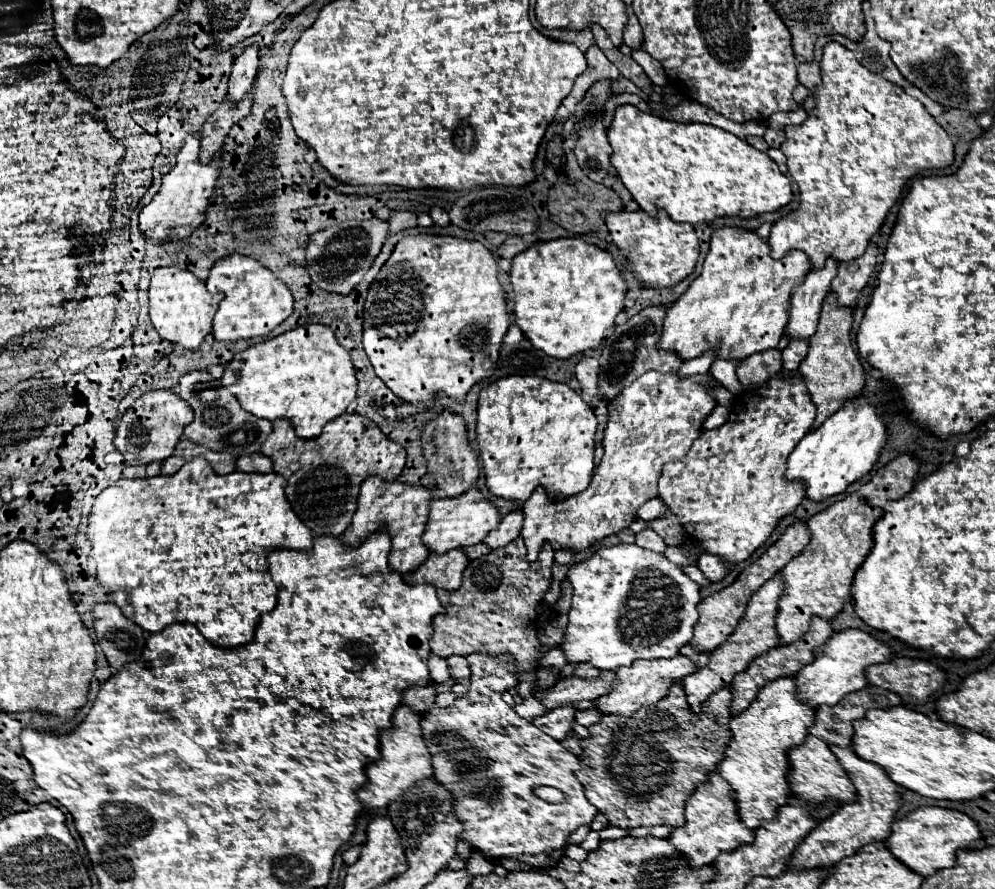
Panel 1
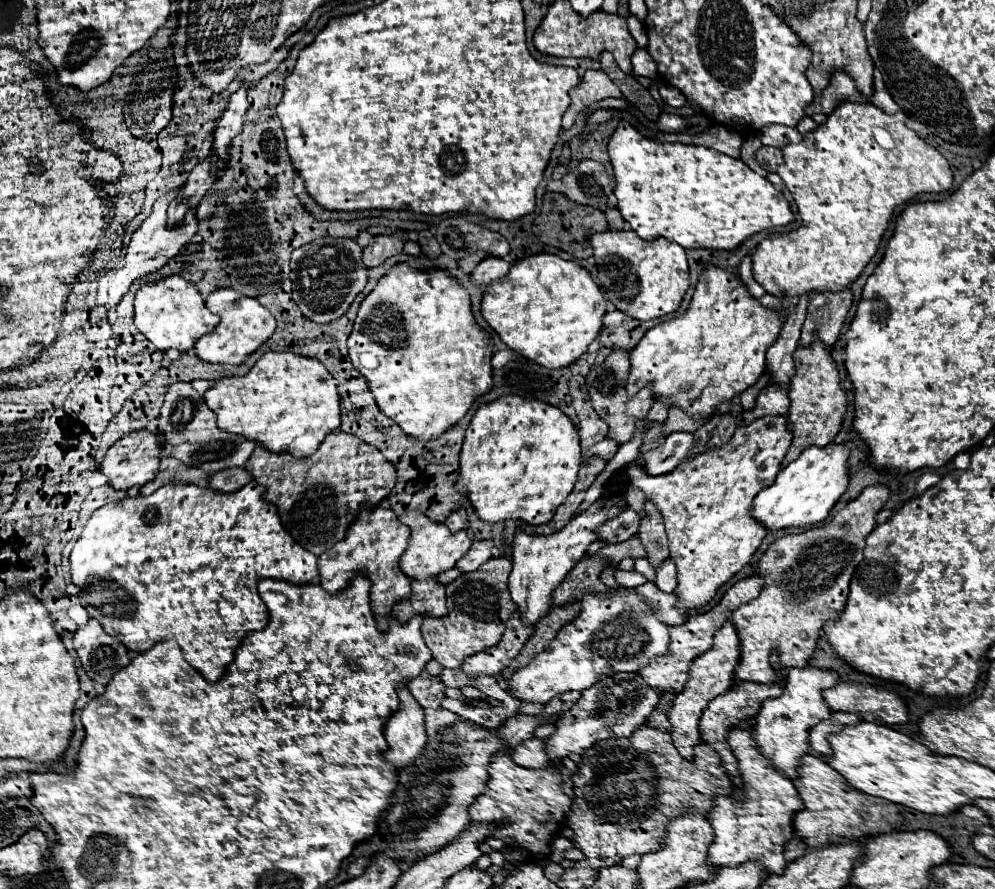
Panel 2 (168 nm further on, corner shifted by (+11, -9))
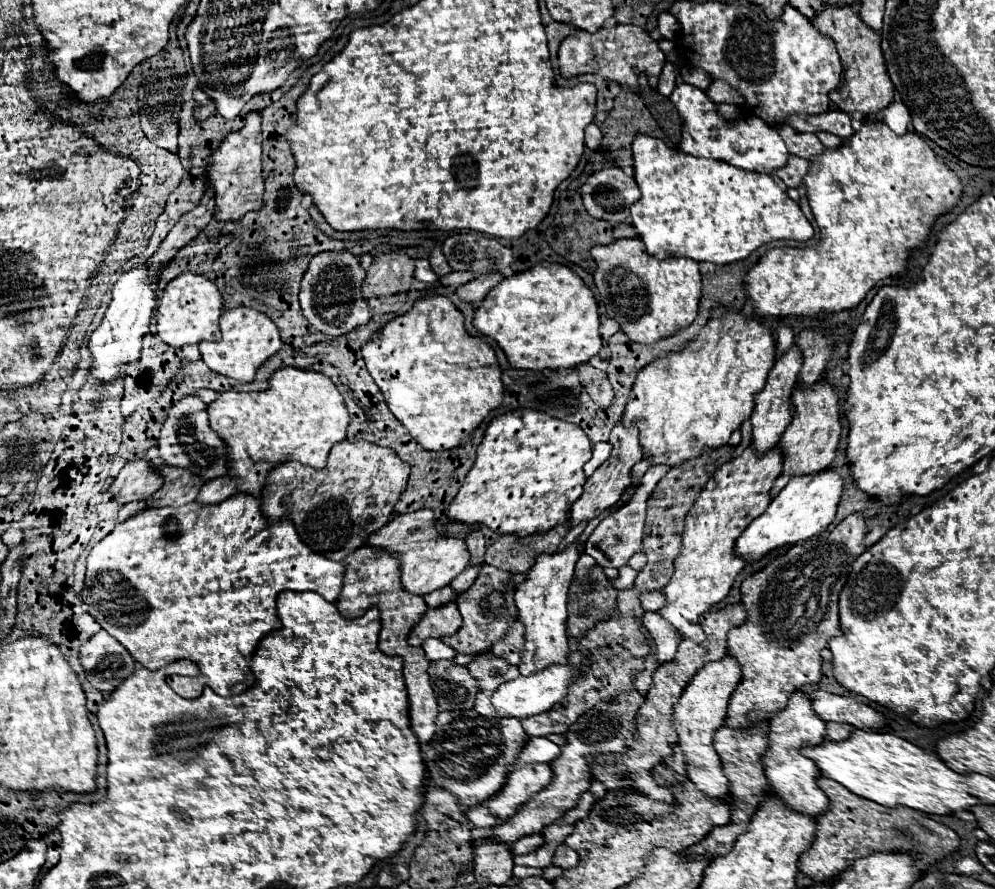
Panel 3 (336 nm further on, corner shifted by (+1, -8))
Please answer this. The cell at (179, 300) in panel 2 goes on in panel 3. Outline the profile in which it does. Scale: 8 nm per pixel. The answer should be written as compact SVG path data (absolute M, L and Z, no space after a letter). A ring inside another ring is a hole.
M182 272L172 282L168 282L160 298L160 306L156 310L158 336L174 348L198 344L202 340L220 340L218 318L222 314L222 304L222 294L214 282L194 272Z

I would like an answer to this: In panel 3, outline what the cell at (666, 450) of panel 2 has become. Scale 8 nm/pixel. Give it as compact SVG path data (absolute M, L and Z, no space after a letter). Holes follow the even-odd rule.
M650 466L648 472L642 478L642 486L636 490L636 494L632 496L632 500L622 506L618 512L606 516L598 528L594 530L594 534L588 538L586 542L586 554L590 554L602 568L612 566L612 568L620 568L624 564L628 564L630 556L642 548L642 530L644 530L644 518L646 518L646 500L650 498L652 490L656 488L656 484L664 478L664 474L668 472L666 466Z

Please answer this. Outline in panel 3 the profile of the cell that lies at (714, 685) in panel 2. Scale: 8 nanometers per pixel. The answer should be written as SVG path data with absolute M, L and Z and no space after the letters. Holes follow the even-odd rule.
M726 656L718 662L708 662L686 686L684 694L674 706L674 716L672 716L672 728L676 730L680 750L684 752L688 780L694 782L694 786L702 794L718 800L726 800L730 796L730 782L724 778L724 772L720 766L722 762L712 746L712 738L714 738L714 732L720 726L724 726L728 700L734 688L738 686L738 682L740 682L740 666L732 656Z

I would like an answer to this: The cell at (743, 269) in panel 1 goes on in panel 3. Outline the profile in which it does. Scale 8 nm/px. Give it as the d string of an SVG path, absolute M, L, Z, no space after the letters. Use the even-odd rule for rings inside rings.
M718 306L718 308L712 310L712 318L710 318L710 322L702 328L698 340L686 344L686 348L684 348L682 352L676 352L676 354L670 354L670 356L666 356L666 358L662 358L662 360L656 360L656 362L648 364L646 368L642 368L642 370L638 372L636 382L634 382L634 386L632 386L632 394L630 394L630 398L628 398L628 404L626 404L626 410L624 410L624 416L622 416L622 424L624 424L626 428L628 428L630 424L638 424L642 454L644 454L644 458L646 458L652 466L662 464L662 466L668 466L668 468L678 468L678 466L682 466L684 462L688 462L688 460L692 460L692 458L698 458L698 456L704 452L704 448L716 450L716 448L722 448L722 446L728 444L730 434L732 434L734 430L738 430L744 420L750 418L752 408L754 408L754 396L764 388L766 378L768 378L768 372L772 370L774 362L776 362L776 346L774 346L774 338L772 338L770 328L764 326L762 322L754 320L754 318L746 318L746 316L738 314L738 312L728 312L726 308Z

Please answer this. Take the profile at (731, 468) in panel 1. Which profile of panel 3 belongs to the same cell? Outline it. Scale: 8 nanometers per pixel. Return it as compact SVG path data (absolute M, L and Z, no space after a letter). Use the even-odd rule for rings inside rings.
M748 446L740 458L734 458L718 468L714 478L696 498L694 508L686 516L682 550L674 560L674 574L662 588L666 604L658 610L658 614L676 628L680 638L690 638L692 642L702 642L706 638L700 626L700 616L728 596L734 578L744 568L744 560L732 552L734 542L746 526L768 508L770 488L780 474L782 454L778 448L760 458L752 446Z

